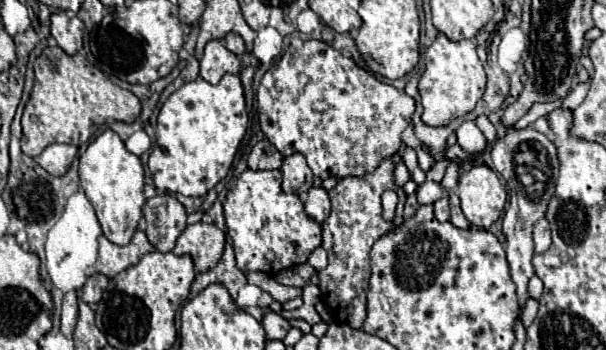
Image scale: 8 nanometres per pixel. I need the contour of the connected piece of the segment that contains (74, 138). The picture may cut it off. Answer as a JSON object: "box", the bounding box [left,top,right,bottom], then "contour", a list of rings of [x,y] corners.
{"box":[22,46,142,158],"contour":[[[48,46],[42,52],[42,56],[36,58],[34,72],[36,72],[36,82],[34,82],[30,100],[24,108],[24,116],[22,116],[22,130],[24,130],[22,152],[32,158],[38,156],[46,146],[56,144],[56,142],[79,146],[90,139],[98,126],[102,126],[110,120],[132,124],[142,112],[142,104],[138,102],[138,98],[130,90],[116,86],[106,74],[102,74],[102,70],[98,70],[94,64],[90,64],[82,54],[68,56],[62,48]]]}

